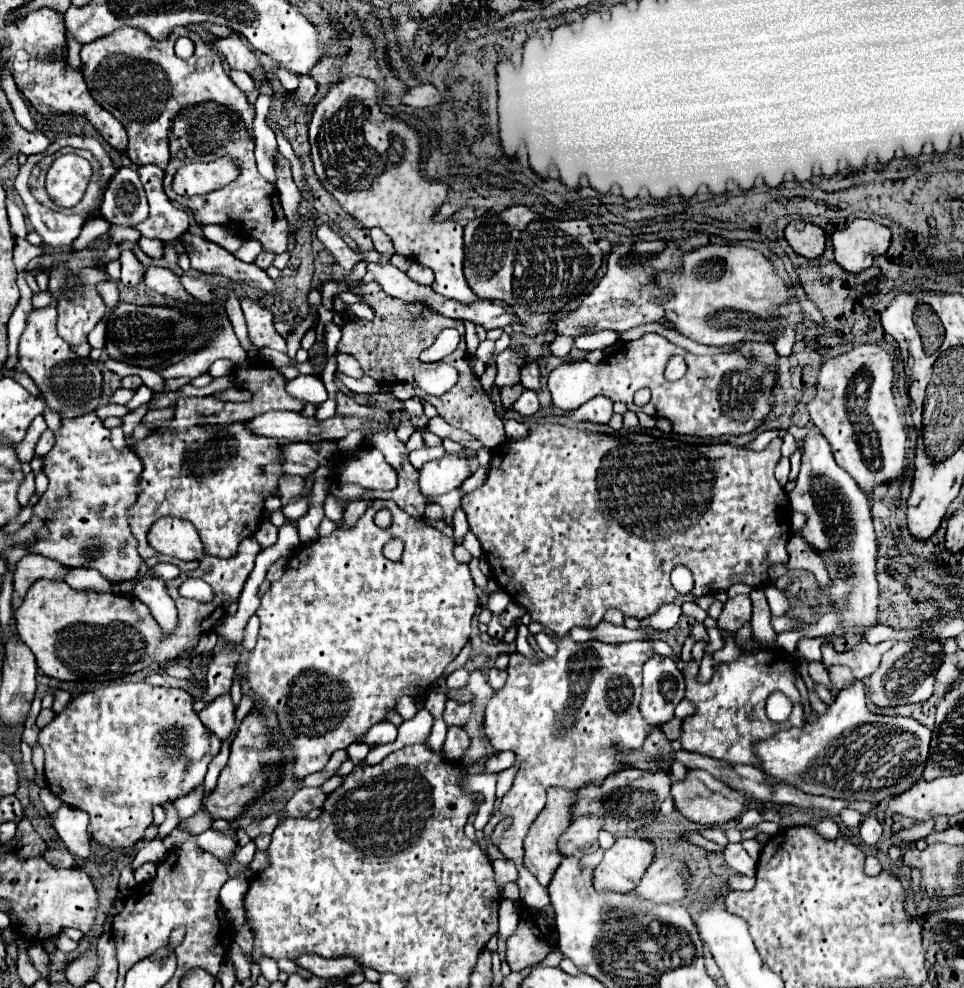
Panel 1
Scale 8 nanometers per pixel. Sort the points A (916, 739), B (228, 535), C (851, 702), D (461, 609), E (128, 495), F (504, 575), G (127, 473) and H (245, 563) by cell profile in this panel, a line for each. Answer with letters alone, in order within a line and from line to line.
A C
B
D
E G
F
H

